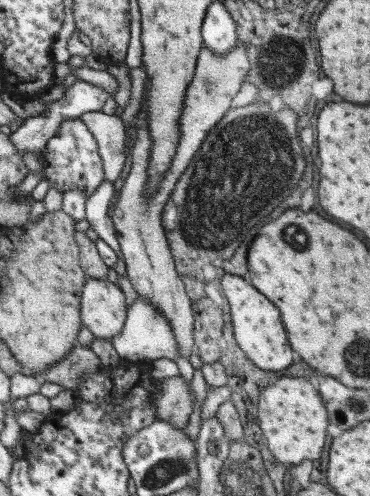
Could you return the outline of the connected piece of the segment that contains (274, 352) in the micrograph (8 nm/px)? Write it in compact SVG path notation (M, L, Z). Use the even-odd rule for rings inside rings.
M224 273L218 286L231 307L235 341L247 359L264 371L280 371L292 365L292 351L286 343L286 335L284 335L276 307L270 301L266 301L266 297L260 295L252 285L240 279L240 276Z

